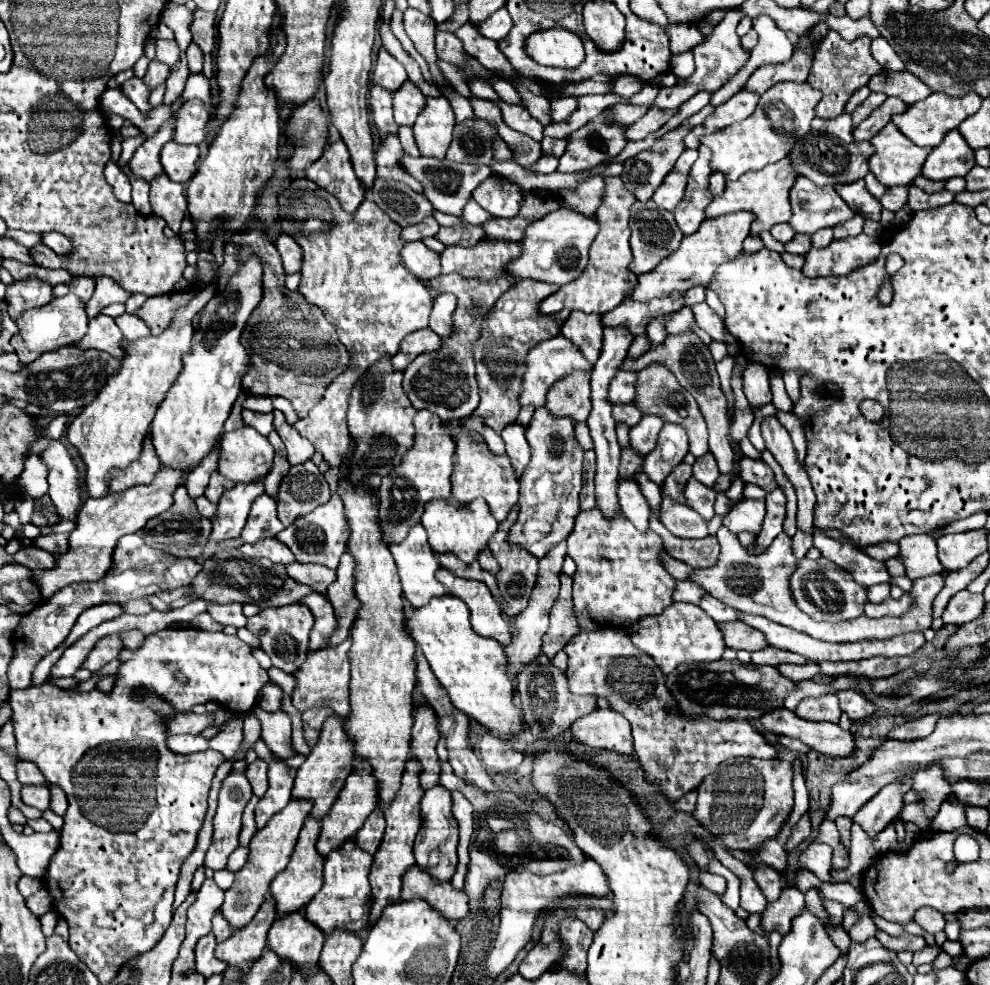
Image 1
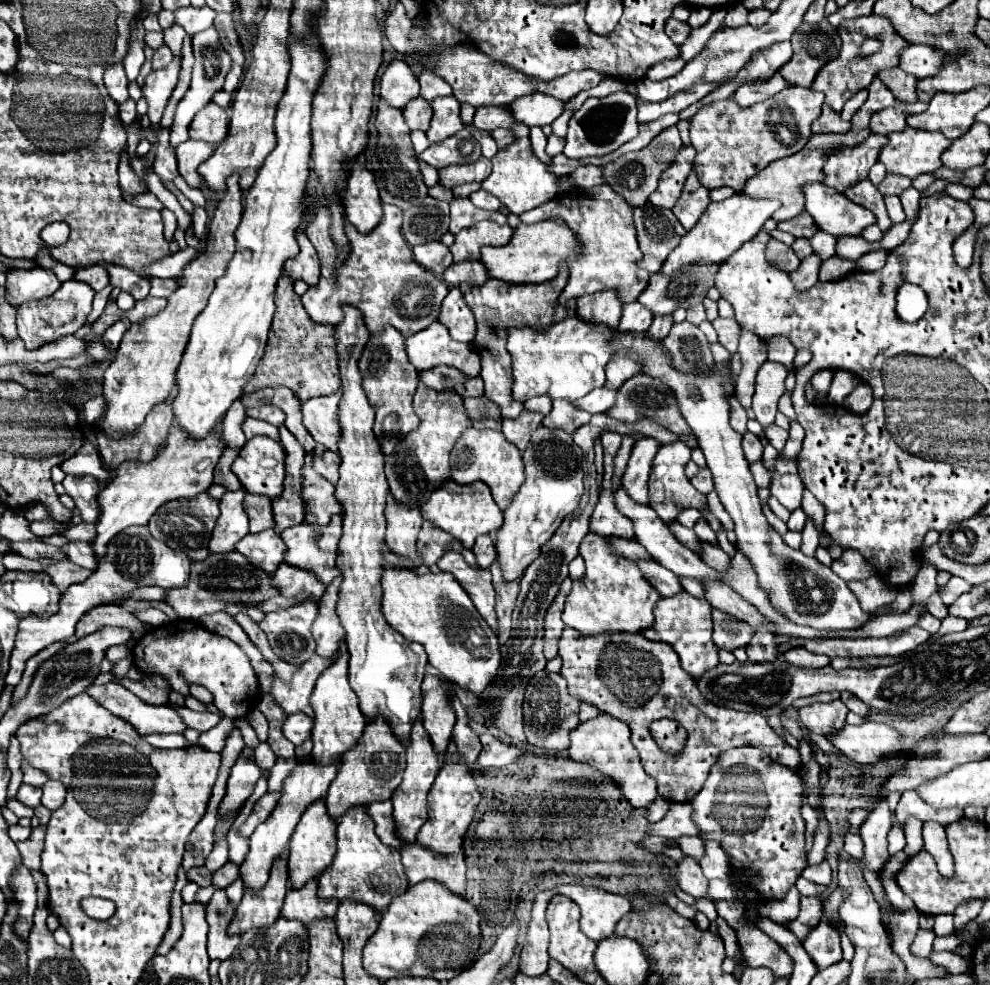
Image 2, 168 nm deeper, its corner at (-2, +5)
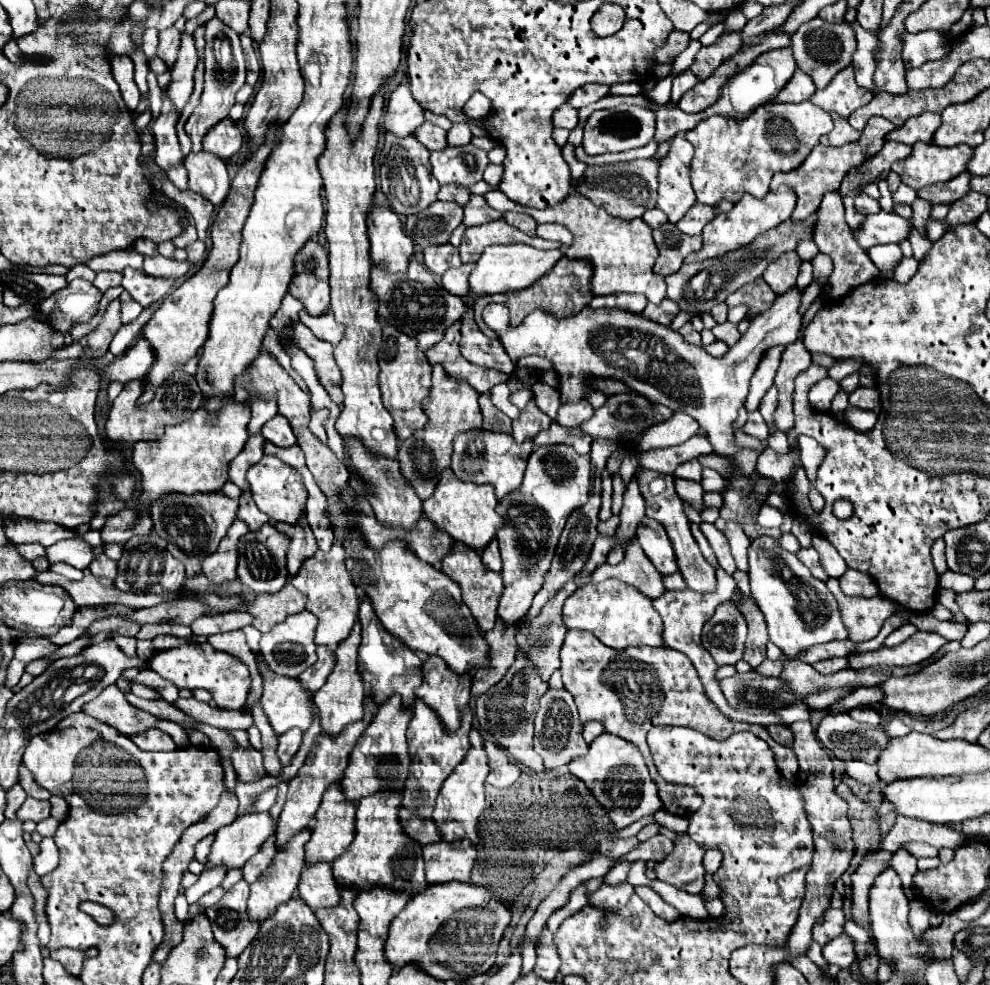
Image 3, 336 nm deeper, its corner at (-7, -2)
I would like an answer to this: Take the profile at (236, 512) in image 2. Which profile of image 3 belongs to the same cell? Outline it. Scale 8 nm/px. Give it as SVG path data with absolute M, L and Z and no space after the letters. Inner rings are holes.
M235 520L231 524L231 528L227 530L225 538L221 540L217 552L209 554L203 560L203 570L201 572L209 578L209 582L213 586L221 586L227 580L235 580L235 570L237 570L237 560L239 560L237 542L247 532L249 532L249 528L243 522Z

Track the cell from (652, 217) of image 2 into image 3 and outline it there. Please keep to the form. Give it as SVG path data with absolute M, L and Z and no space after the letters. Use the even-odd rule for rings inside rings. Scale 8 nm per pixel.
M665 224L653 230L655 244L659 248L659 258L655 264L655 272L661 276L669 276L681 268L683 260L691 254L701 250L703 238L701 236L687 236L677 230L675 224Z

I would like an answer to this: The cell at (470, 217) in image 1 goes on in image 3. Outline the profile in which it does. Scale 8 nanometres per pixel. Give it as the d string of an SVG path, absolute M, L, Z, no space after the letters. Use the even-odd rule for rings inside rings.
M489 192L485 194L485 200L501 212L523 212L533 216L538 224L555 223L563 224L571 234L573 242L567 250L567 258L589 258L593 262L593 294L595 296L607 296L617 292L643 292L649 302L659 304L665 298L665 278L653 272L655 260L659 256L659 250L653 242L653 230L641 220L635 218L631 222L621 218L611 218L603 208L597 208L587 198L579 194L569 194L559 202L559 206L547 208L547 210L527 210L527 206L519 206L517 202L511 202L503 192Z

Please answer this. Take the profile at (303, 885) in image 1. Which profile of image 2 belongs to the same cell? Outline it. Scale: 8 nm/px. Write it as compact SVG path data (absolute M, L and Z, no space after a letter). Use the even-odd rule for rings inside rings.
M314 801L302 815L296 831L290 839L290 853L288 853L288 881L290 889L302 889L310 879L322 875L322 871L332 863L336 851L336 821L332 821L326 813L324 801Z

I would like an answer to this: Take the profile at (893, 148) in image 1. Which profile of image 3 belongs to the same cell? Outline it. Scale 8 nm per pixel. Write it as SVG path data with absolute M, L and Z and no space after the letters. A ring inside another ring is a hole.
M917 142L909 158L893 164L893 172L901 176L903 184L919 190L923 186L949 182L951 178L967 172L967 162L971 158L973 148L965 144L941 148Z

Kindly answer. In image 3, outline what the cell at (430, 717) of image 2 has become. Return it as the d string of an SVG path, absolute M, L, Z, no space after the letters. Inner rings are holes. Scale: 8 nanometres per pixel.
M425 658L423 686L415 690L441 718L449 732L459 728L461 710L471 698L471 676L451 674L441 658Z

